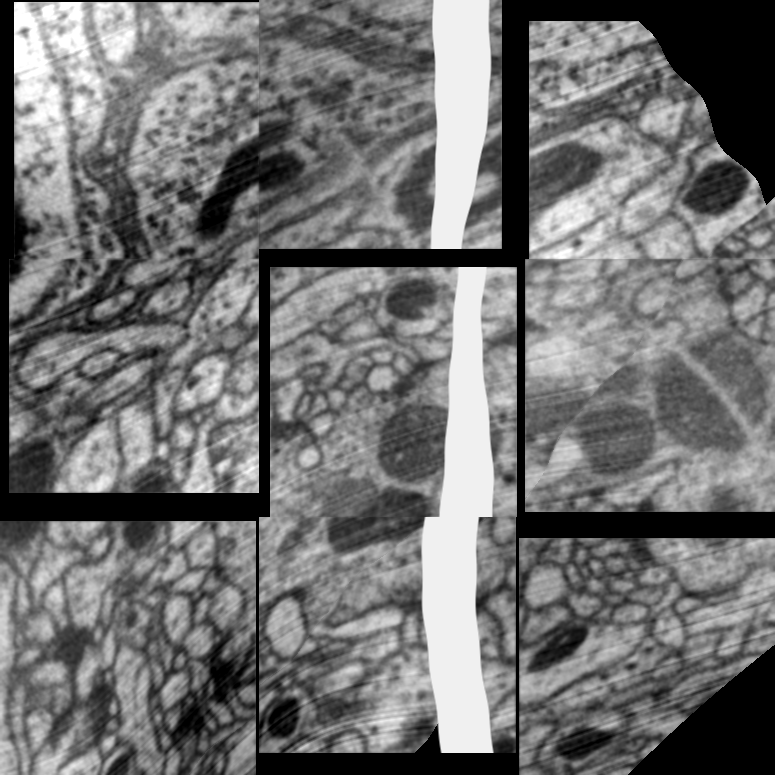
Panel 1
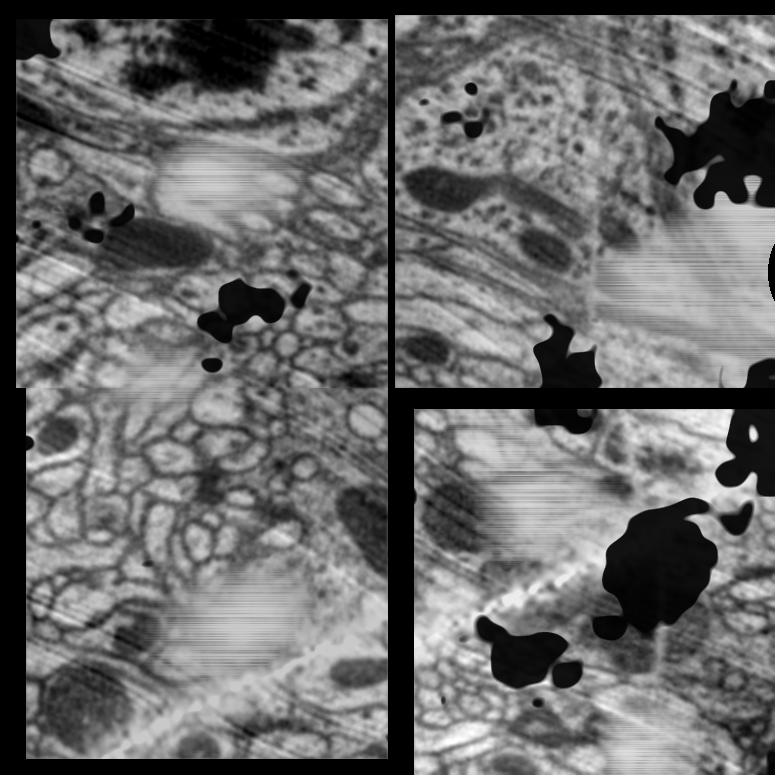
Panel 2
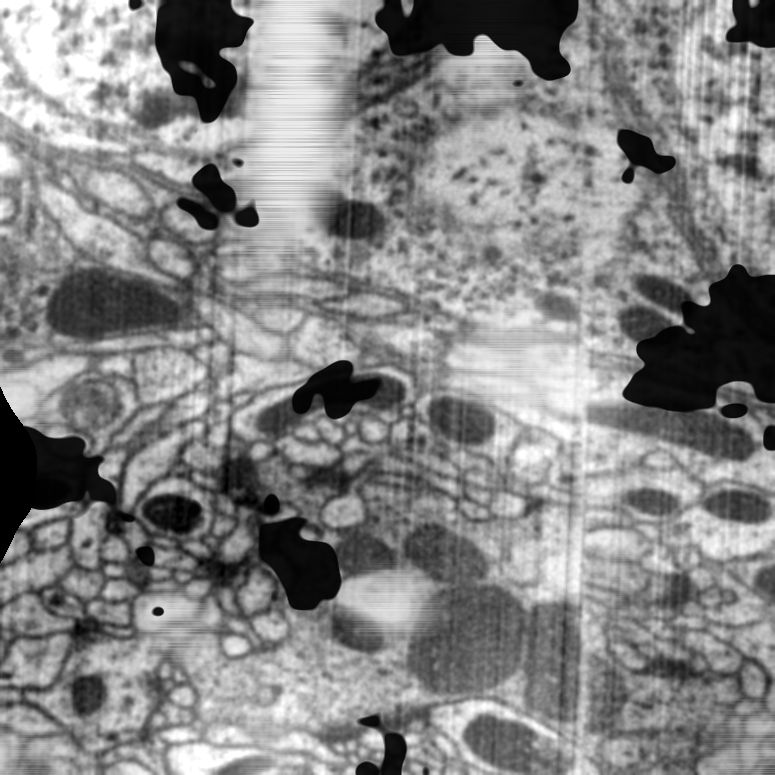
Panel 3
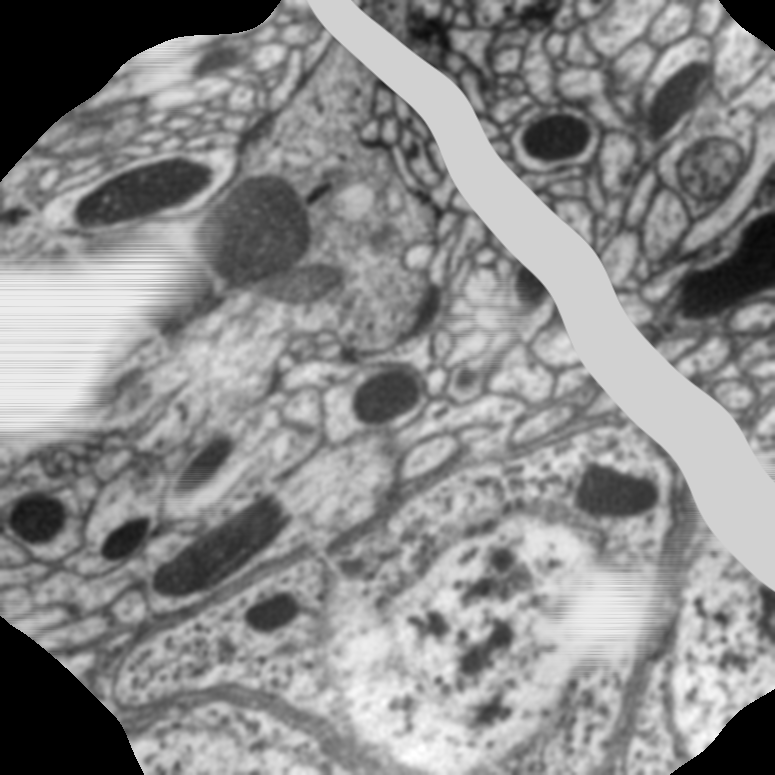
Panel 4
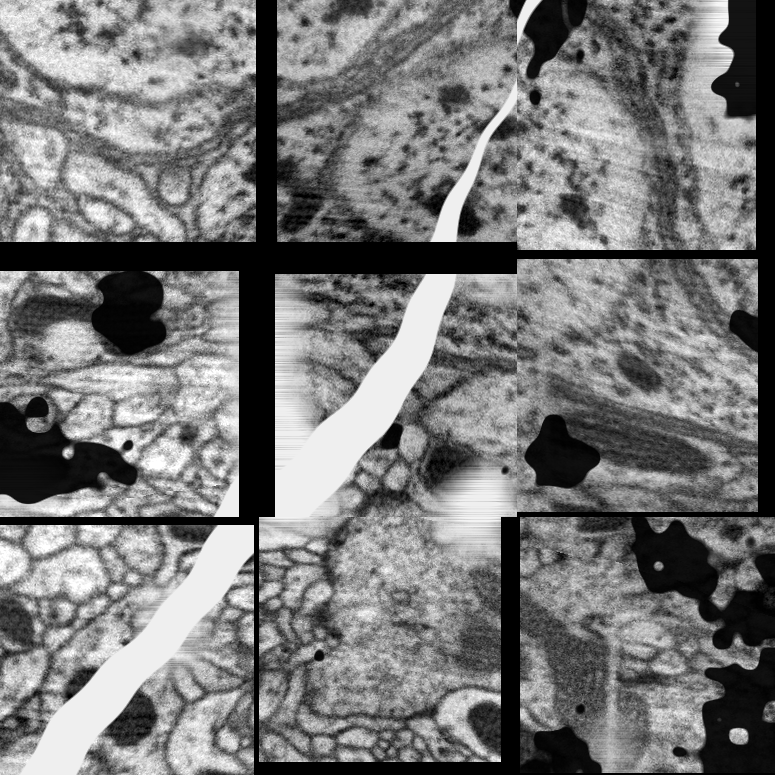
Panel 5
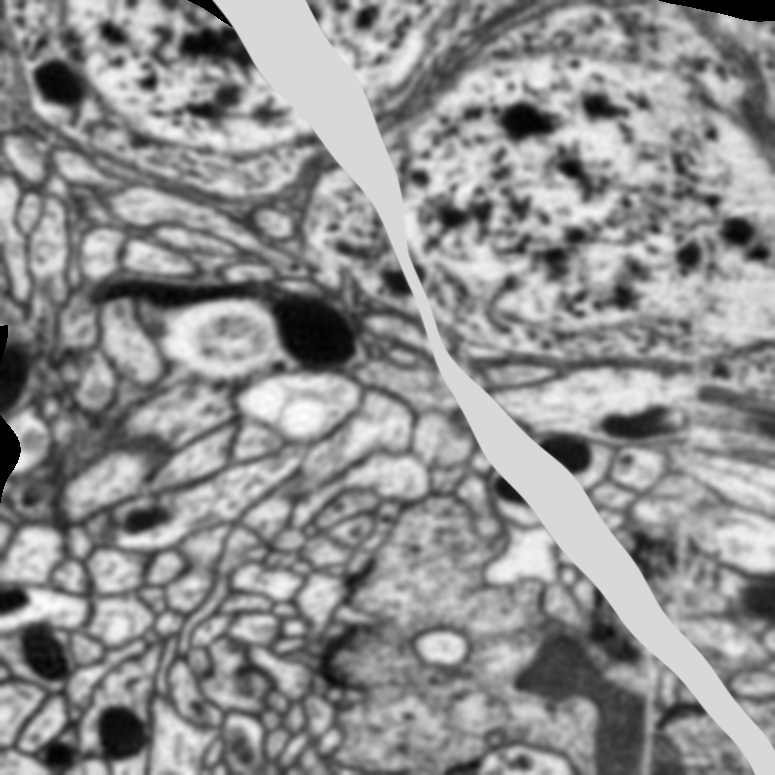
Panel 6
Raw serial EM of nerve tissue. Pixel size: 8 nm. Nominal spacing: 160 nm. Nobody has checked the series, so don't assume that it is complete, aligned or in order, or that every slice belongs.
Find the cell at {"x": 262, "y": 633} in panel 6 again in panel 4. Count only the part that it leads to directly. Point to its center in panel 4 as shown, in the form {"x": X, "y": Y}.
{"x": 504, "y": 109}

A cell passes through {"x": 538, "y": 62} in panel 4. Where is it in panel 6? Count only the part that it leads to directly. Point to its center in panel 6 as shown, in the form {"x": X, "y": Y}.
{"x": 119, "y": 724}

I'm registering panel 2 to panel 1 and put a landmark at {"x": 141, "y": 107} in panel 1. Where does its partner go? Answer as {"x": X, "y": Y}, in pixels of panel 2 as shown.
{"x": 501, "y": 63}

